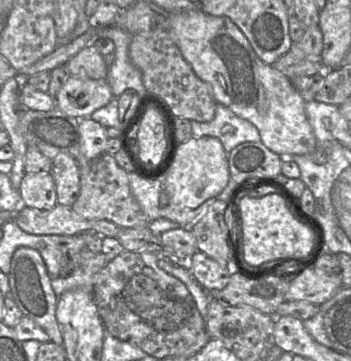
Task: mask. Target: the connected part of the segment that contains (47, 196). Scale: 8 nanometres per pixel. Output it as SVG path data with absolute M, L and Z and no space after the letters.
M50 172L26 173L18 192L23 206L49 210L57 205L55 182Z

